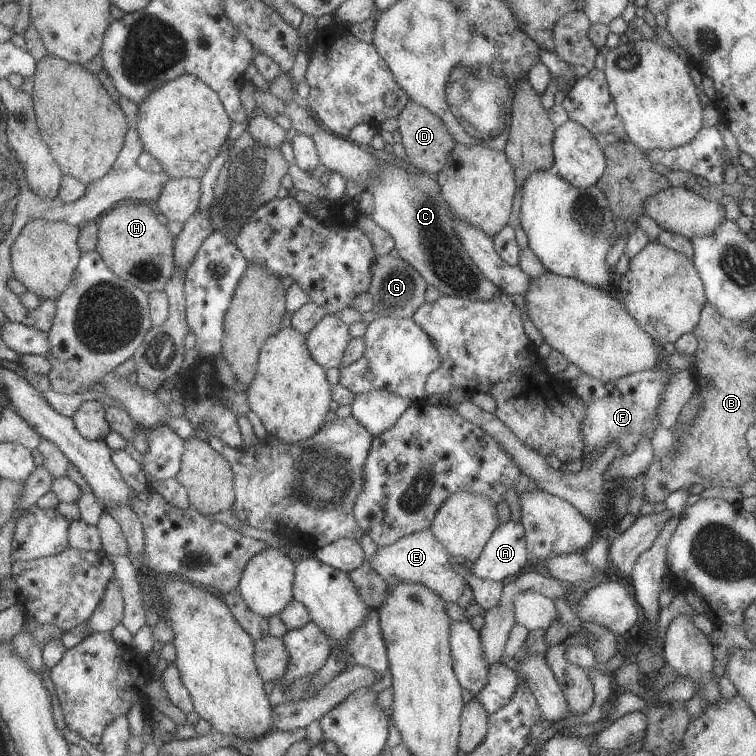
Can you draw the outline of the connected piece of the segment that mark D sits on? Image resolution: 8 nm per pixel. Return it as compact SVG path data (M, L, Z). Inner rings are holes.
M412 101L401 111L399 131L402 144L407 152L407 160L413 169L432 175L436 175L443 170L456 142L440 117L425 108L425 105Z

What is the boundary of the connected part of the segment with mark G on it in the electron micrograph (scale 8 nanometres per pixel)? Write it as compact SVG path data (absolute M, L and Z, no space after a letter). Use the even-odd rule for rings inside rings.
M377 256L373 264L373 278L369 292L374 298L373 311L379 317L411 318L425 302L425 278L410 262L400 256Z

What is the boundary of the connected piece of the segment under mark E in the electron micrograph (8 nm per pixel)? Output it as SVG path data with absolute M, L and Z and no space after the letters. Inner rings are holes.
M429 529L407 535L391 546L379 547L369 562L391 587L400 580L421 583L436 592L445 602L454 603L467 590L465 579L451 570L452 557Z

